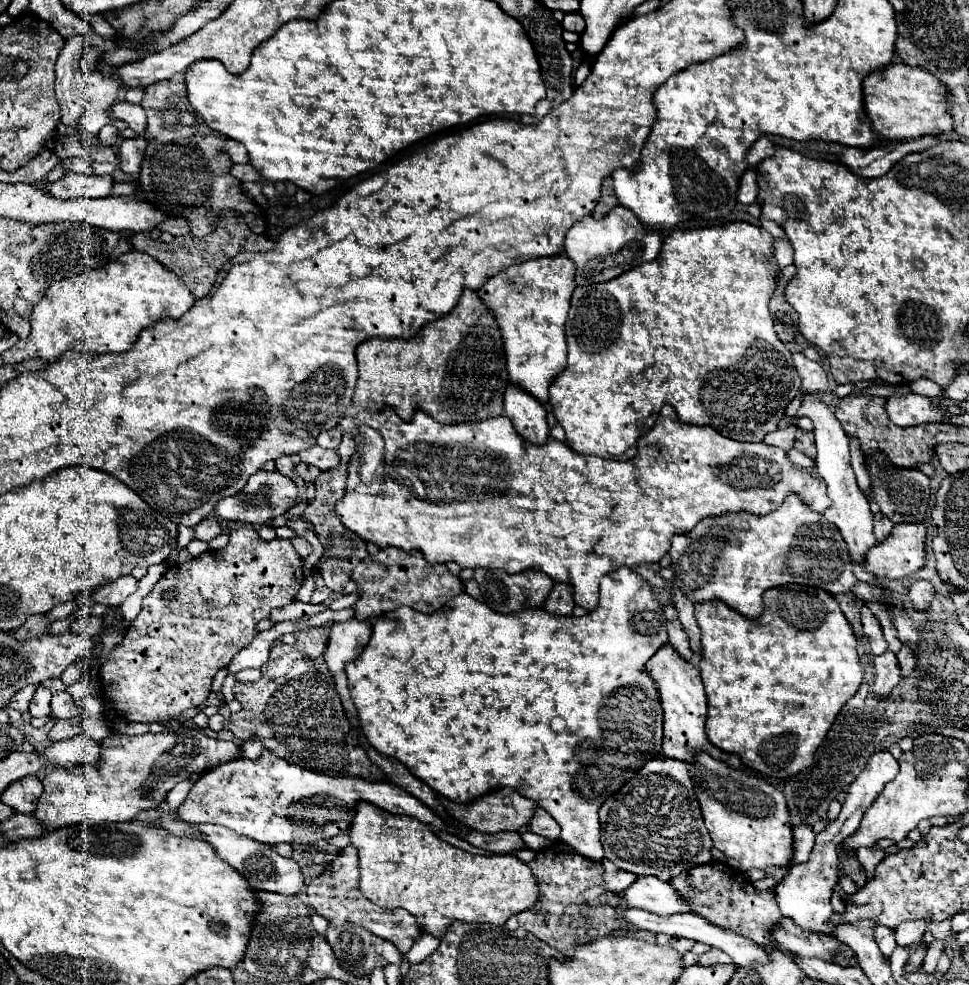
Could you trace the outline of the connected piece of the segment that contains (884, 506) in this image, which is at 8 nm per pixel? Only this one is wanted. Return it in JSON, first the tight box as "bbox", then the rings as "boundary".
{"bbox":[865,452,929,524],"boundary":[[[877,452],[873,456],[865,456],[865,470],[869,472],[871,480],[871,492],[869,500],[879,506],[879,510],[893,520],[895,524],[899,522],[923,522],[925,520],[925,510],[929,506],[929,478],[913,468],[899,468],[893,466],[885,454]]]}

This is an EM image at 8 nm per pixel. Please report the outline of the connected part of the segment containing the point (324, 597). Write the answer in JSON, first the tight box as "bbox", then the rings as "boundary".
{"bbox":[311,568,331,604],"boundary":[[[313,568],[311,576],[315,578],[315,592],[311,596],[311,604],[325,604],[331,598],[331,590],[323,584],[323,578],[319,576],[319,572]]]}

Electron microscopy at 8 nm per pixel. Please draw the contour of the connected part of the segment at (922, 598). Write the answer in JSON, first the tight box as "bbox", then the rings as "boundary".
{"bbox":[909,580,935,610],"boundary":[[[915,580],[909,588],[909,600],[917,610],[929,610],[933,596],[935,596],[935,588],[929,580]]]}

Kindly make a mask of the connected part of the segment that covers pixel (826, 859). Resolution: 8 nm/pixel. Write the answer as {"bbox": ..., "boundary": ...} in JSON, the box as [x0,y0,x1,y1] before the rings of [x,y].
{"bbox":[775,752,899,934],"boundary":[[[889,752],[873,754],[873,758],[869,758],[861,776],[857,776],[855,782],[849,784],[839,816],[833,822],[829,822],[829,826],[823,832],[817,834],[817,842],[815,842],[815,848],[811,850],[809,860],[803,864],[791,866],[789,874],[775,888],[781,912],[787,918],[791,918],[797,926],[801,926],[803,930],[833,934],[831,926],[829,926],[829,918],[833,914],[829,900],[833,894],[833,886],[839,882],[837,868],[839,868],[839,856],[841,856],[841,842],[847,840],[857,830],[865,810],[875,802],[875,798],[881,794],[885,784],[897,776],[897,772],[899,772],[899,762]]]}

